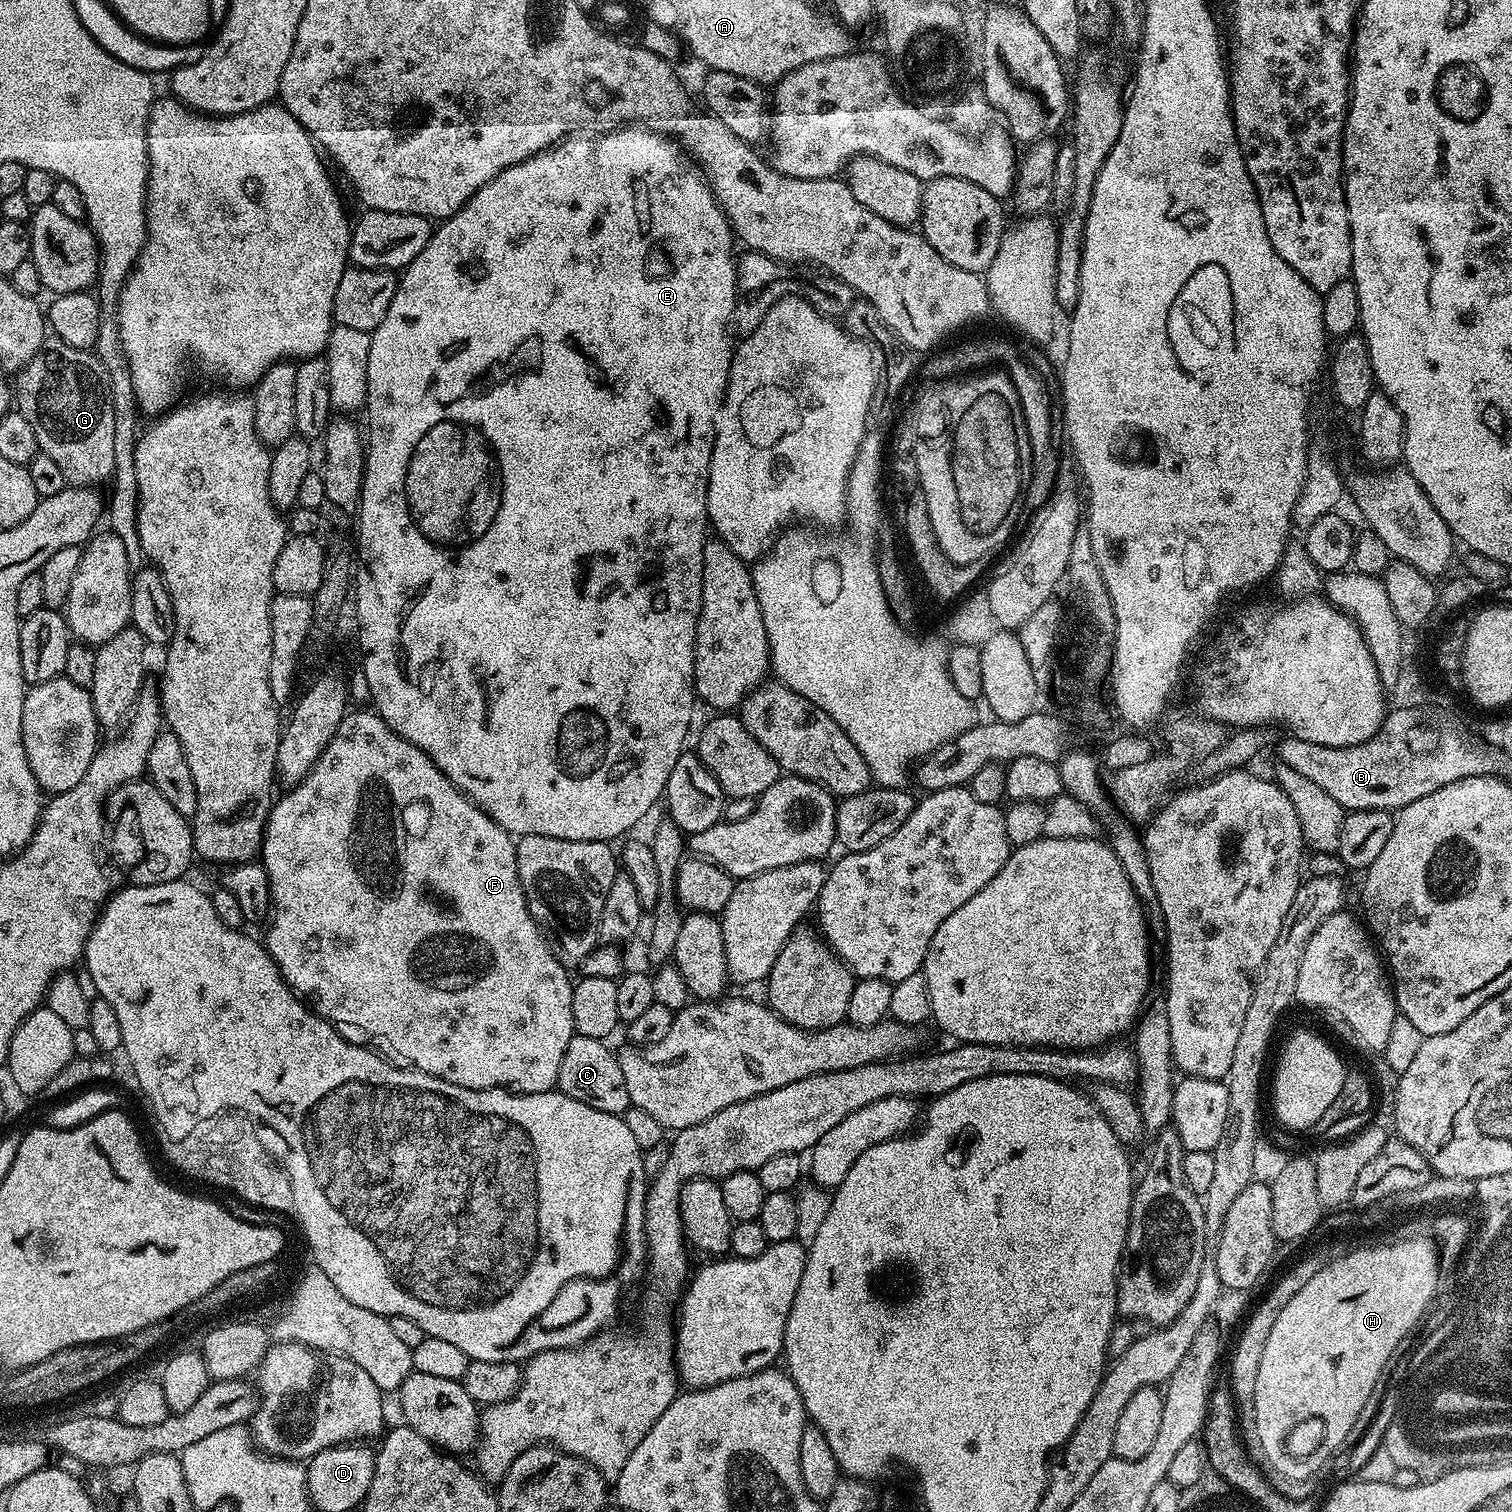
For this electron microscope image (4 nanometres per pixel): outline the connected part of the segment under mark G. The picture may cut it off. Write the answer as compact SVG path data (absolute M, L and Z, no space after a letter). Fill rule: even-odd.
M52 338L45 343L40 352L34 359L21 368L18 373L18 379L14 384L14 392L18 397L18 411L24 415L26 422L34 426L34 438L38 438L40 443L40 452L43 455L54 458L54 463L62 469L65 481L72 486L96 486L99 480L104 480L113 475L116 471L114 466L114 406L112 405L112 383L108 380L108 372L104 368L104 361L96 355L95 351L66 346L66 342Z

